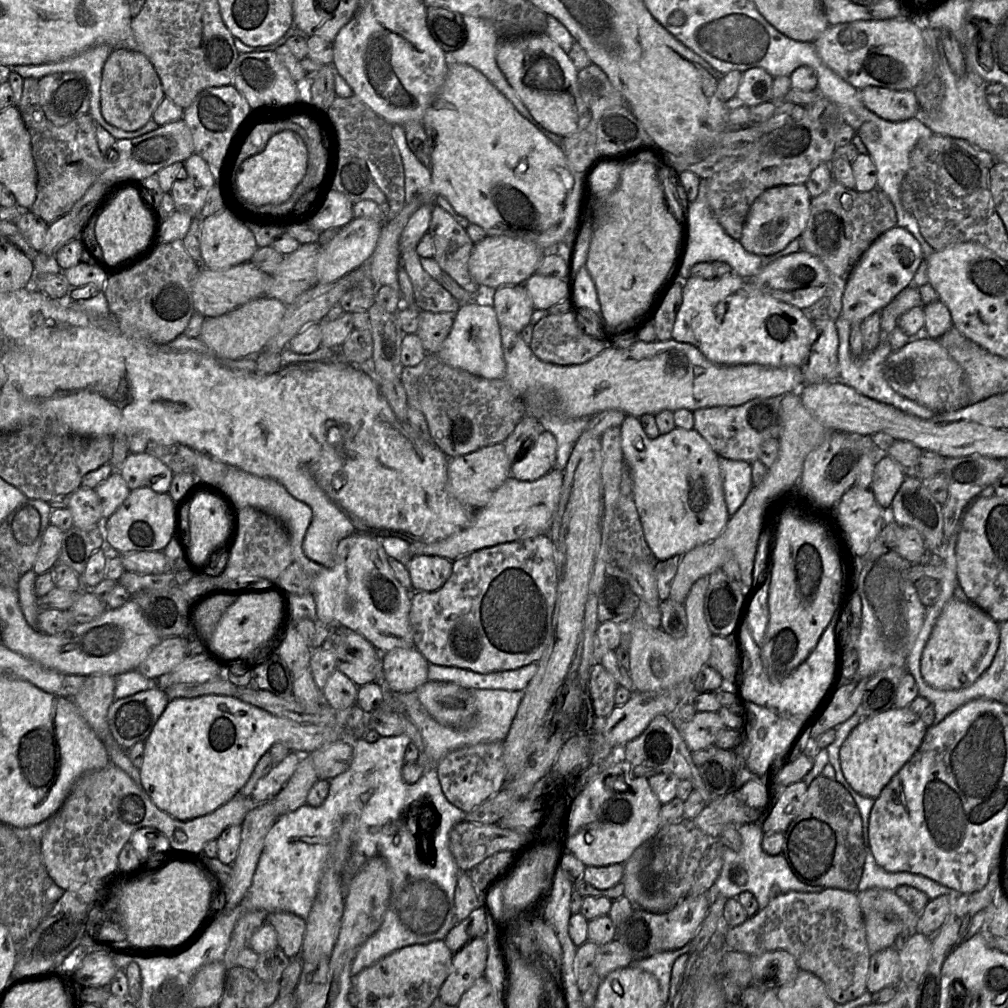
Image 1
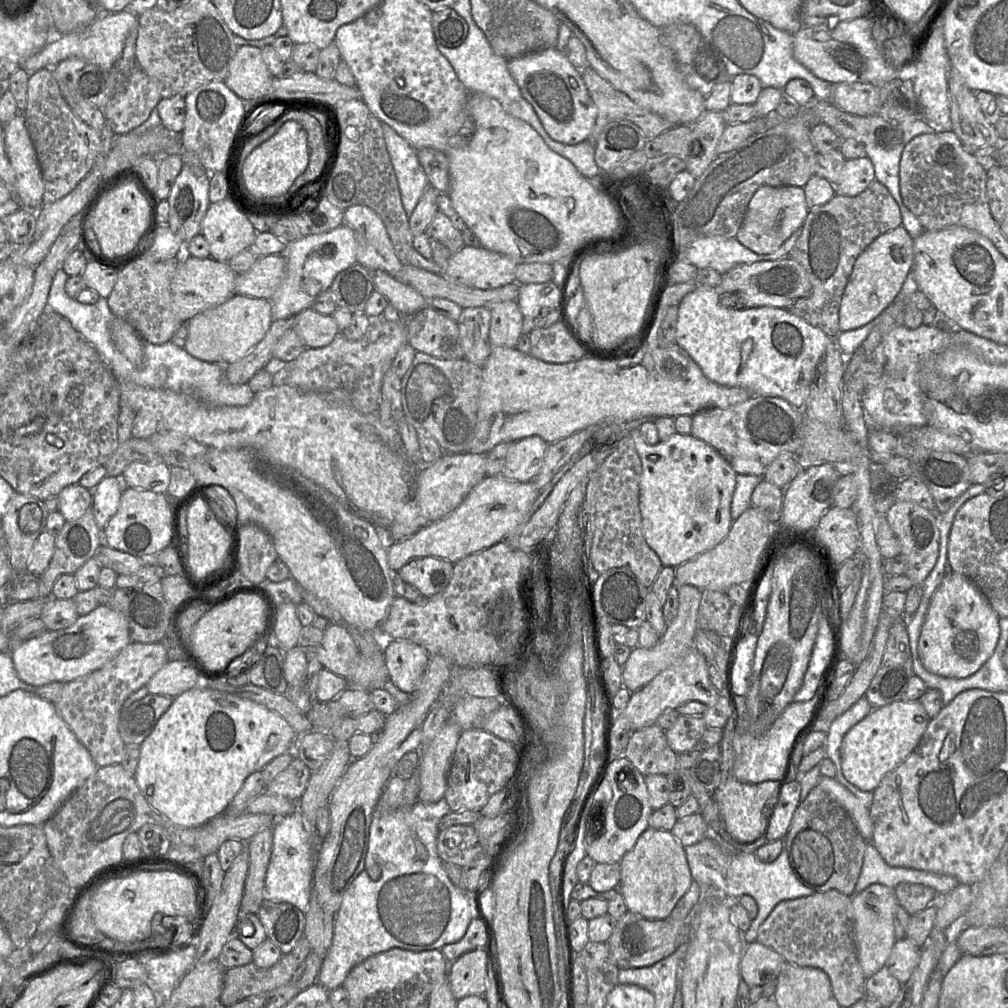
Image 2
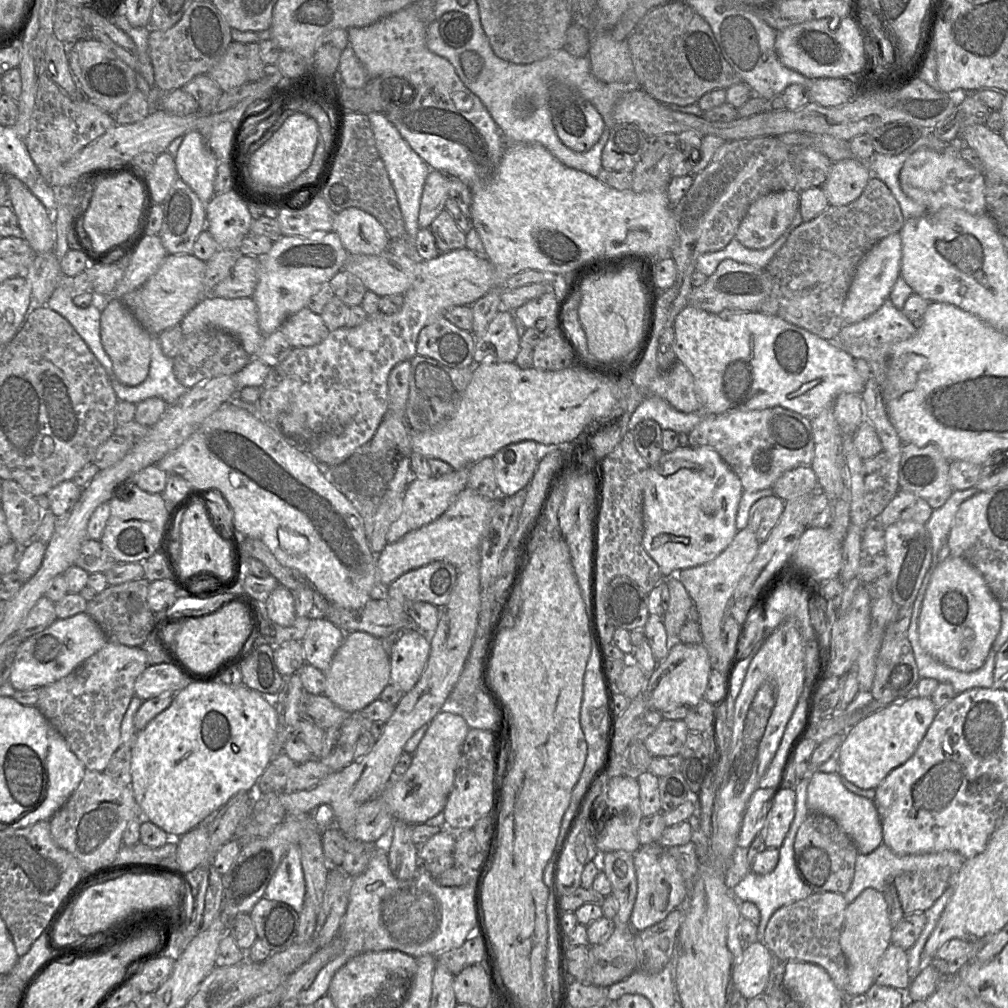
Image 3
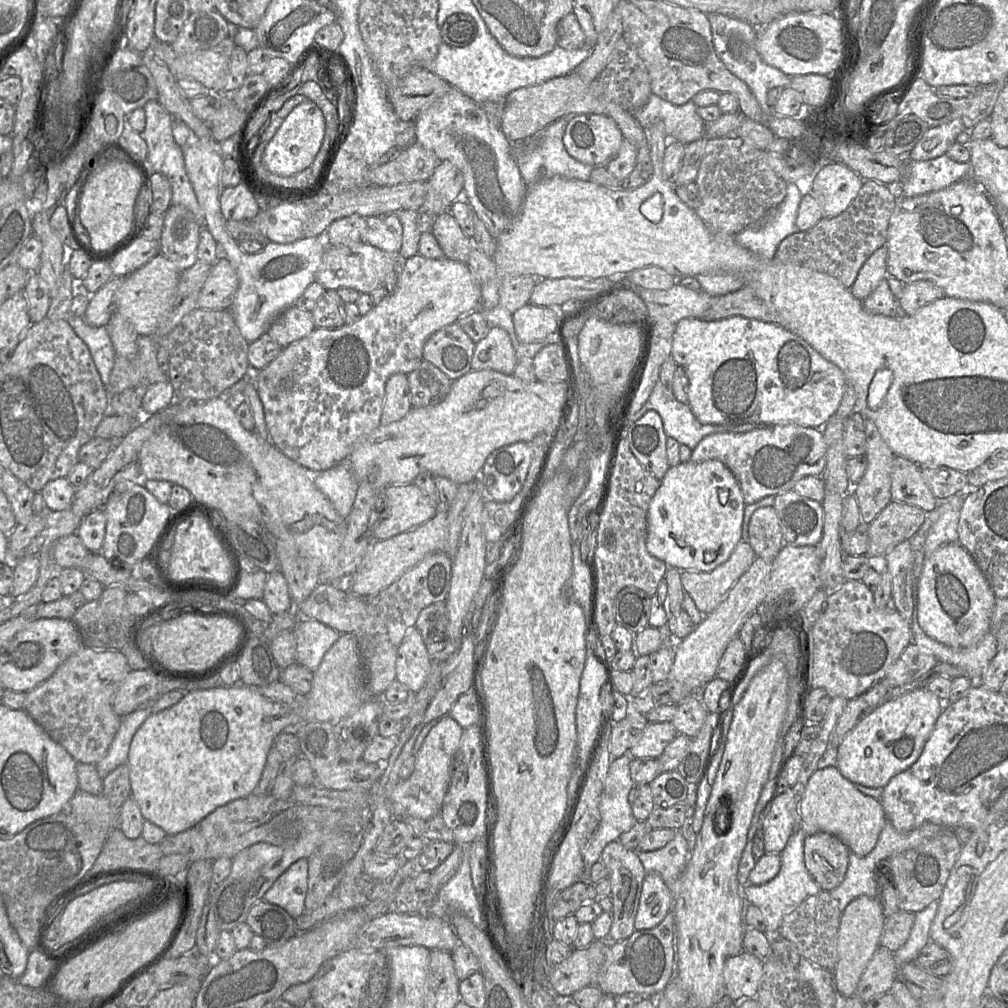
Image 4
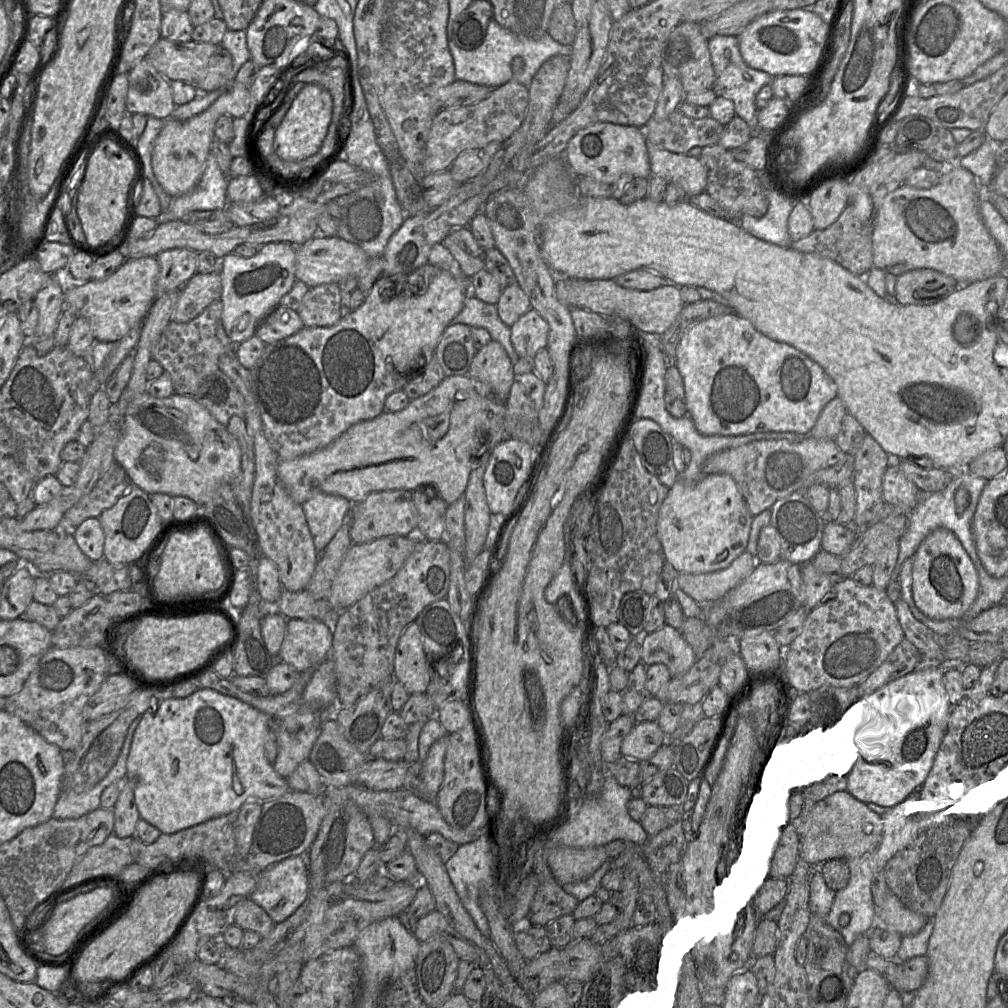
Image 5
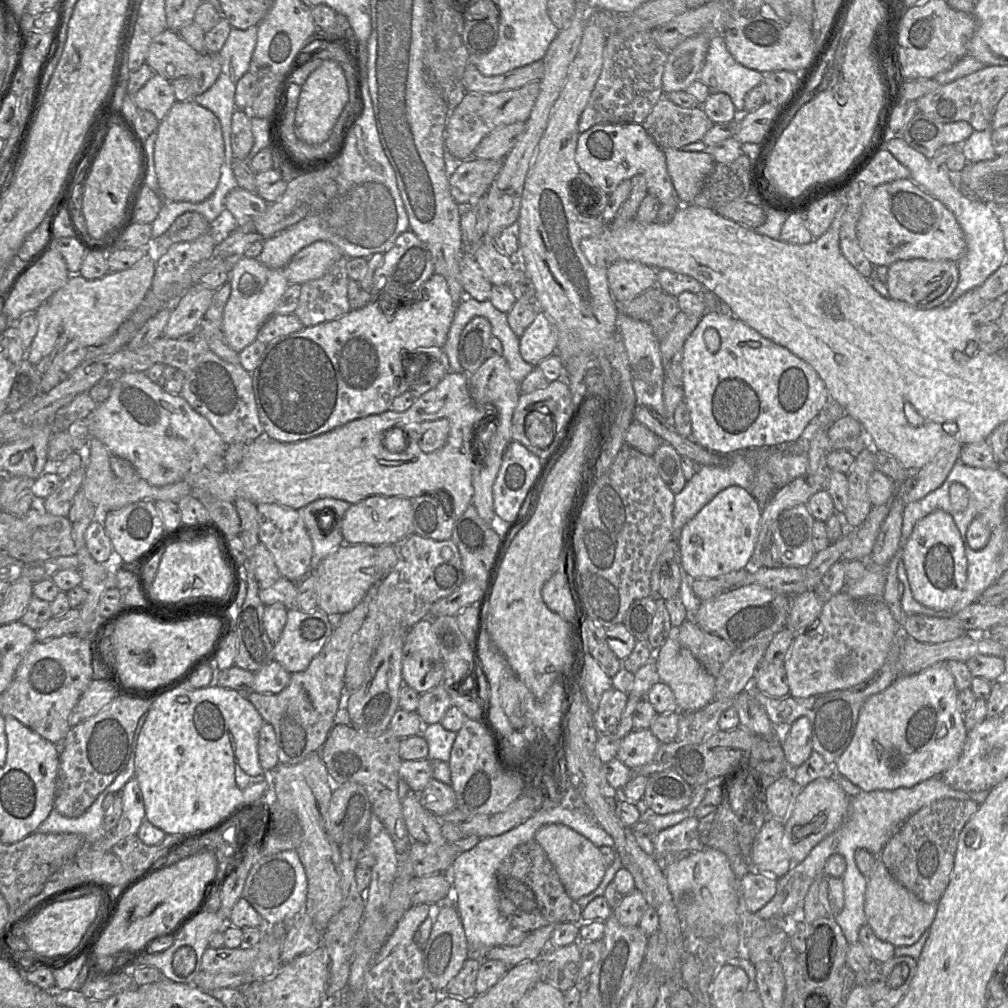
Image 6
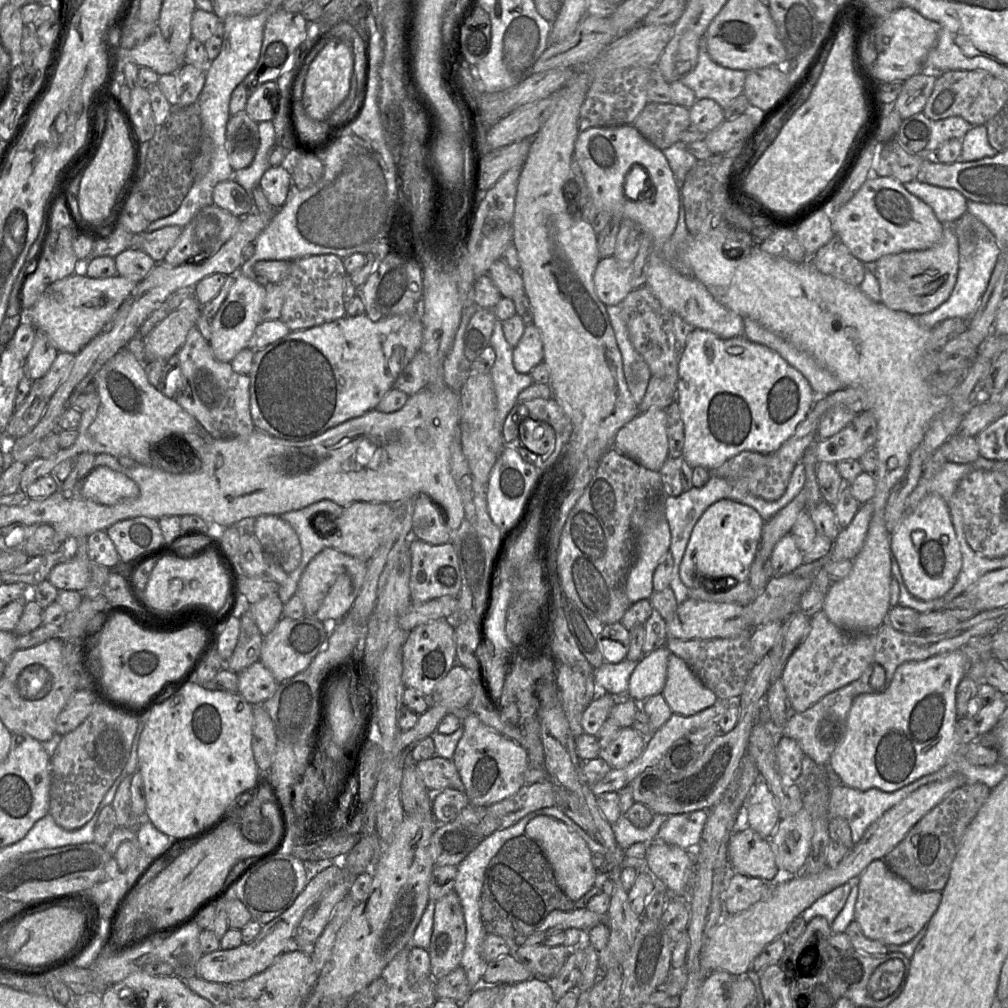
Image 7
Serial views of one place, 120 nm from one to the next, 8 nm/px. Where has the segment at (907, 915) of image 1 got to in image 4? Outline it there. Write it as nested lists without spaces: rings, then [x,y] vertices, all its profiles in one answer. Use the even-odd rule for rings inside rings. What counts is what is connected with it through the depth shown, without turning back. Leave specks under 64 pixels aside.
[[[865,895],[852,900],[842,912],[837,936],[838,962],[833,972],[835,988],[841,999],[854,996],[861,975],[880,947],[884,919],[876,897]]]

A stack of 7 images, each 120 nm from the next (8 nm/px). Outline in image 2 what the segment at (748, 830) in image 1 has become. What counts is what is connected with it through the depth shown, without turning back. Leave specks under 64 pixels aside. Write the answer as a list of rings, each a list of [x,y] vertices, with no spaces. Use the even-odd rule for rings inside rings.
[[[705,838],[696,844],[686,846],[684,851],[692,880],[701,887],[701,899],[709,896],[740,898],[742,895],[750,895],[756,901],[758,913],[751,920],[749,929],[743,933],[745,943],[756,940],[759,927],[778,903],[816,893],[813,889],[804,886],[794,875],[784,841],[780,855],[771,863],[762,862],[752,852],[726,855],[711,838]]]

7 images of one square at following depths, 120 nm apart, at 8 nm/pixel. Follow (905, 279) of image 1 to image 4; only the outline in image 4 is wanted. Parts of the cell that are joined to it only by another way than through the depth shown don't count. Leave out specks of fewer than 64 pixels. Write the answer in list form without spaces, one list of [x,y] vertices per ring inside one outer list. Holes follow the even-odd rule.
[[[886,245],[877,249],[863,264],[857,278],[850,288],[851,293],[858,300],[863,301],[879,283],[888,277],[887,274],[887,254]]]

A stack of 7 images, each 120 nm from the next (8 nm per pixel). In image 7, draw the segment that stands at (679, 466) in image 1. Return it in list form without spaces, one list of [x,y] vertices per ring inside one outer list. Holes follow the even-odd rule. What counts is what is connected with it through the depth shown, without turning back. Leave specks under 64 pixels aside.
[[[724,498],[724,499],[721,499],[717,502],[715,502],[714,504],[712,504],[710,507],[708,507],[704,511],[704,513],[699,518],[699,520],[697,521],[697,523],[695,524],[695,526],[691,532],[689,541],[687,543],[683,558],[682,558],[680,566],[679,566],[679,577],[680,577],[680,580],[682,581],[682,583],[688,589],[693,589],[693,588],[695,589],[695,588],[698,588],[698,586],[707,583],[707,585],[713,586],[715,589],[723,590],[725,588],[733,587],[738,582],[748,581],[749,580],[749,573],[750,573],[750,566],[755,558],[756,551],[759,547],[764,522],[765,521],[762,519],[762,517],[759,515],[759,513],[755,509],[753,509],[752,507],[750,507],[748,505],[742,504],[740,502],[737,502],[737,501],[728,499],[728,498]],[[719,578],[726,579],[726,580],[724,580],[724,584],[726,584],[726,585],[719,586],[719,585],[708,584],[708,583],[712,582],[711,580],[716,580]]]

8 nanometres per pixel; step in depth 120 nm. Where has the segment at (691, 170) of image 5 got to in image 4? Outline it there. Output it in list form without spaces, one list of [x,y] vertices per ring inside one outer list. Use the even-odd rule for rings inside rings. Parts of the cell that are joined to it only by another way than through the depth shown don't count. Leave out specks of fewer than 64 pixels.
[[[570,73],[545,83],[524,87],[511,92],[505,100],[501,129],[511,143],[524,143],[532,135],[543,131],[544,127],[561,115],[595,113],[612,118],[625,139],[637,149],[647,143],[646,129],[634,117],[633,113],[624,110],[618,104],[597,95],[595,89],[585,91],[584,82]]]

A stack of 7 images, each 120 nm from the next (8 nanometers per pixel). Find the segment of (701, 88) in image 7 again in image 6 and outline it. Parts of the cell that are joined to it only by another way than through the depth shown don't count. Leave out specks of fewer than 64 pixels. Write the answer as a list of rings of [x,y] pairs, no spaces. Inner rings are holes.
[[[717,35],[709,40],[709,48],[705,58],[705,63],[697,74],[696,79],[709,87],[710,94],[726,93],[729,95],[739,115],[750,113],[744,112],[744,98],[751,89],[762,82],[762,73],[747,68],[737,62],[728,51],[724,36]]]

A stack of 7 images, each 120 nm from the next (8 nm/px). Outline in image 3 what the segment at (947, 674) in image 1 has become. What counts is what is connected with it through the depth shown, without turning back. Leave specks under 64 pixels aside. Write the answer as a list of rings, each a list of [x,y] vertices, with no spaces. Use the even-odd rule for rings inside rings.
[[[950,555],[939,562],[926,589],[918,618],[921,647],[939,662],[954,669],[970,672],[980,668],[999,633],[1001,607],[991,593],[982,574],[963,558]]]

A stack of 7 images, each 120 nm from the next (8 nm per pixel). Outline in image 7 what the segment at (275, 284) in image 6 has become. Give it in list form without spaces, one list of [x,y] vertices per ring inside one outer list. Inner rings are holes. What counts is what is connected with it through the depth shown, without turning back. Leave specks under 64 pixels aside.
[[[239,269],[226,299],[212,318],[212,336],[209,345],[218,361],[230,363],[240,351],[247,348],[256,327],[262,322],[260,311],[265,296],[266,288],[243,275]]]

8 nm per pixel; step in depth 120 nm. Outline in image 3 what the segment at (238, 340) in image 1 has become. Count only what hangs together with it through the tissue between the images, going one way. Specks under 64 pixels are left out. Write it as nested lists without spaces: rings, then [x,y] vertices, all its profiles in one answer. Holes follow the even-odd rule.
[[[216,296],[204,297],[186,314],[180,322],[180,327],[184,337],[207,328],[224,330],[239,340],[243,349],[251,358],[255,358],[265,337],[260,331],[257,306],[251,297],[235,299],[225,299]]]

